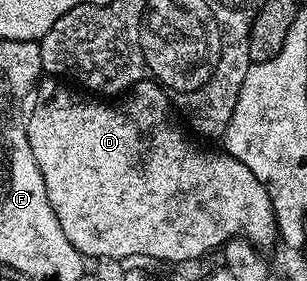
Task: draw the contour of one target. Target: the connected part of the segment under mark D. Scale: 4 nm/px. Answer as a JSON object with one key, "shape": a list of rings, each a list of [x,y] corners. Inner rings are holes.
{"shape":[[[46,78],[37,85],[33,100],[35,108],[31,110],[30,117],[27,115],[24,120],[28,146],[32,146],[32,158],[36,158],[40,174],[44,174],[44,190],[48,190],[48,202],[52,202],[52,210],[60,222],[60,230],[64,230],[68,242],[72,242],[72,246],[76,246],[76,250],[82,253],[83,257],[111,256],[114,260],[125,261],[126,256],[151,256],[154,260],[171,260],[172,263],[181,265],[187,260],[200,258],[206,252],[221,249],[226,241],[235,238],[247,240],[259,250],[275,247],[278,227],[274,221],[268,190],[252,174],[252,170],[244,166],[244,162],[236,162],[236,158],[232,158],[224,150],[205,152],[202,148],[193,148],[189,138],[174,125],[173,118],[166,113],[172,108],[171,97],[155,81],[147,78],[136,82],[117,102],[107,102],[105,99],[91,98],[83,94],[77,87],[67,86],[61,79]]]}

